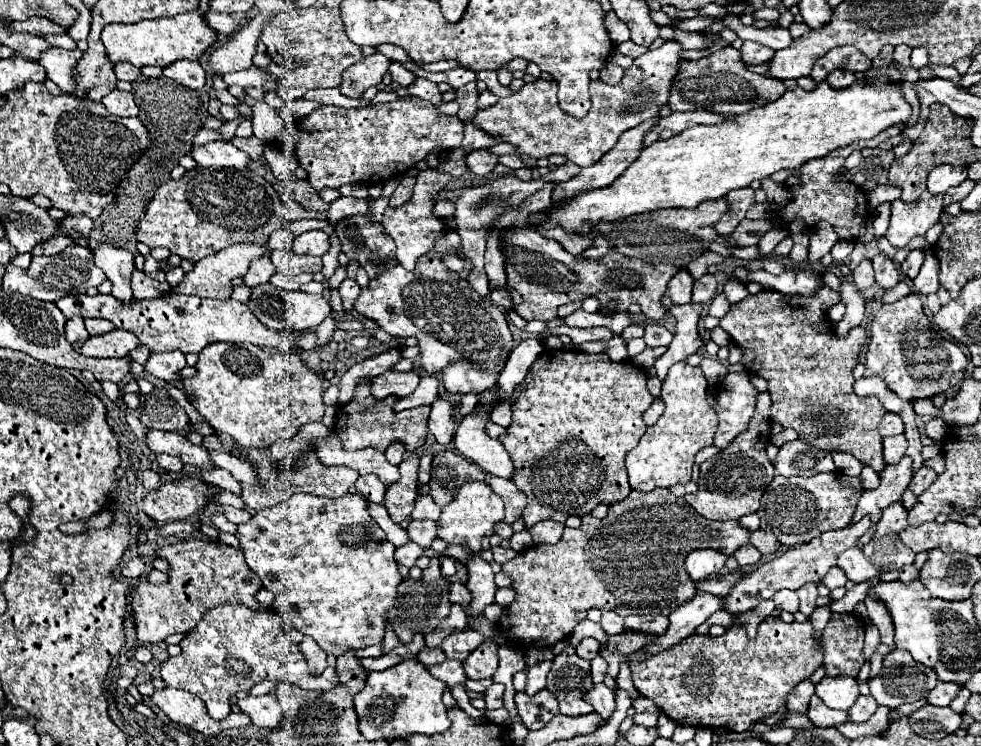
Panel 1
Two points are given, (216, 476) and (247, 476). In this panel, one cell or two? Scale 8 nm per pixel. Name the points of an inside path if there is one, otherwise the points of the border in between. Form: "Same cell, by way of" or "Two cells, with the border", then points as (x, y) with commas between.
Two cells, with the border (214, 466), (227, 469), (242, 484)

